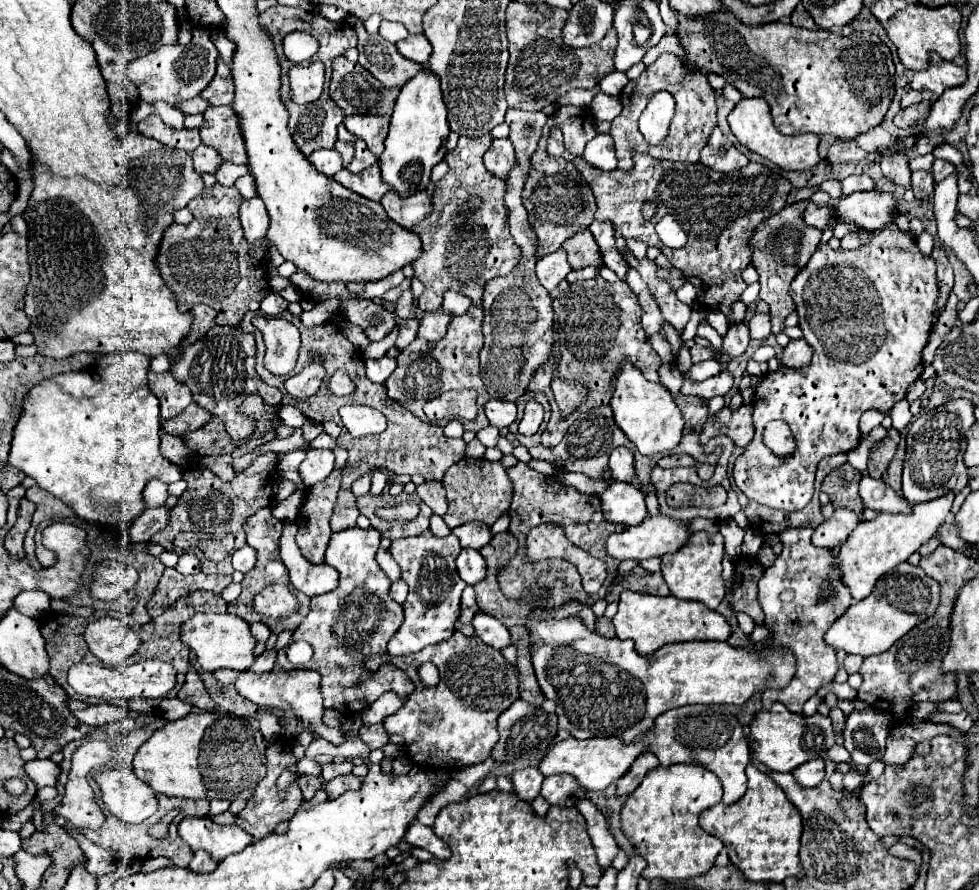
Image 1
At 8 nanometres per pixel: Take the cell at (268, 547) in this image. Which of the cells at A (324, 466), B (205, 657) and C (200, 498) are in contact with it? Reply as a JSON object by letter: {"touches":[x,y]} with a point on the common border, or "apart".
{"A":"apart","B":{"touches":[239,617]},"C":{"touches":[250,516]}}

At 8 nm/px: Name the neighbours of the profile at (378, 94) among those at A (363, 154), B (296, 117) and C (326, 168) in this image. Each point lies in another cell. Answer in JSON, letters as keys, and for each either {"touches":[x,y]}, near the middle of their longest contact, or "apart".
{"A":"apart","B":{"touches":[336,104]},"C":"apart"}

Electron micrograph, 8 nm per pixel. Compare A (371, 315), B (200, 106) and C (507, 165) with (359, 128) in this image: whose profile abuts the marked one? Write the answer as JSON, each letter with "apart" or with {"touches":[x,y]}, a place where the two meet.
{"A":"apart","B":"apart","C":"apart"}

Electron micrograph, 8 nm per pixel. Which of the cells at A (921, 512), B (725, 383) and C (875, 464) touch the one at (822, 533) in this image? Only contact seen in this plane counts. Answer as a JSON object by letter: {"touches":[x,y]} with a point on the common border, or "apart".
{"A":{"touches":[848,536]},"B":"apart","C":"apart"}

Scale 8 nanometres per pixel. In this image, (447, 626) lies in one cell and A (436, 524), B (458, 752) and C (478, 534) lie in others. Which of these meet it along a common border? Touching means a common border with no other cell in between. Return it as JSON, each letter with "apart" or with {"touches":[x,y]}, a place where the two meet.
{"A":{"touches":[439,537]},"B":{"touches":[422,648]},"C":{"touches":[458,539]}}

